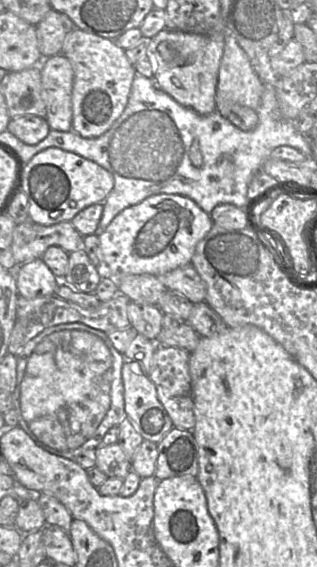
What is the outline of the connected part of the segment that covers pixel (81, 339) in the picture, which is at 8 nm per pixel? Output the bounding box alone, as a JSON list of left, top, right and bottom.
[19,330,113,459]

